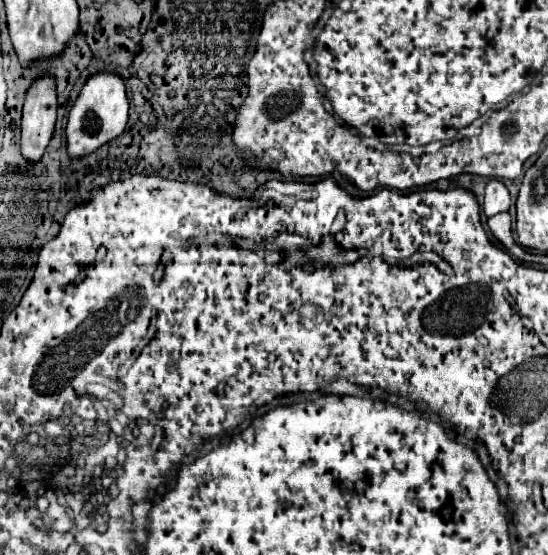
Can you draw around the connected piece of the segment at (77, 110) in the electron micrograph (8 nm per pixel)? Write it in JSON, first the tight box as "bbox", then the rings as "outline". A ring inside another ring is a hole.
{"bbox":[66,73,128,159],"outline":[[[98,73],[90,77],[68,115],[68,125],[66,125],[68,157],[82,159],[84,155],[96,153],[102,145],[122,135],[126,123],[128,123],[128,99],[124,91],[124,81],[114,73]]]}

